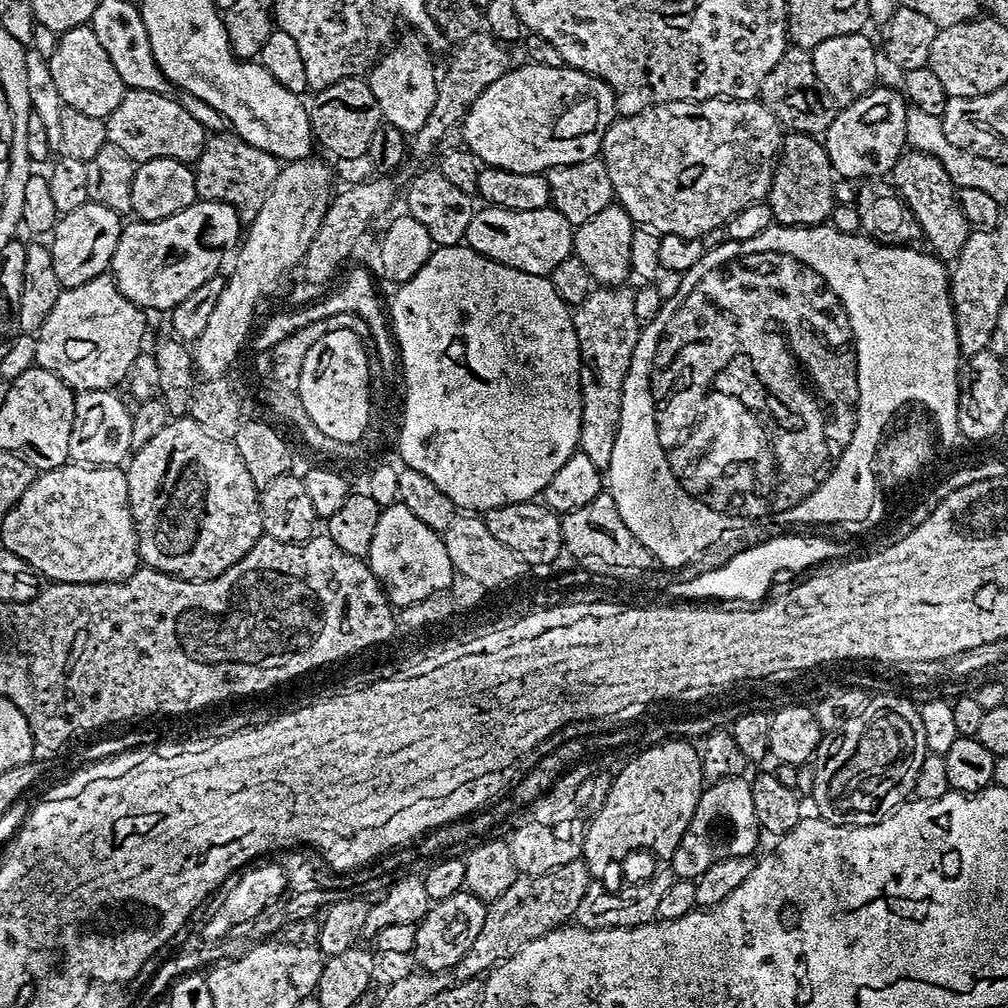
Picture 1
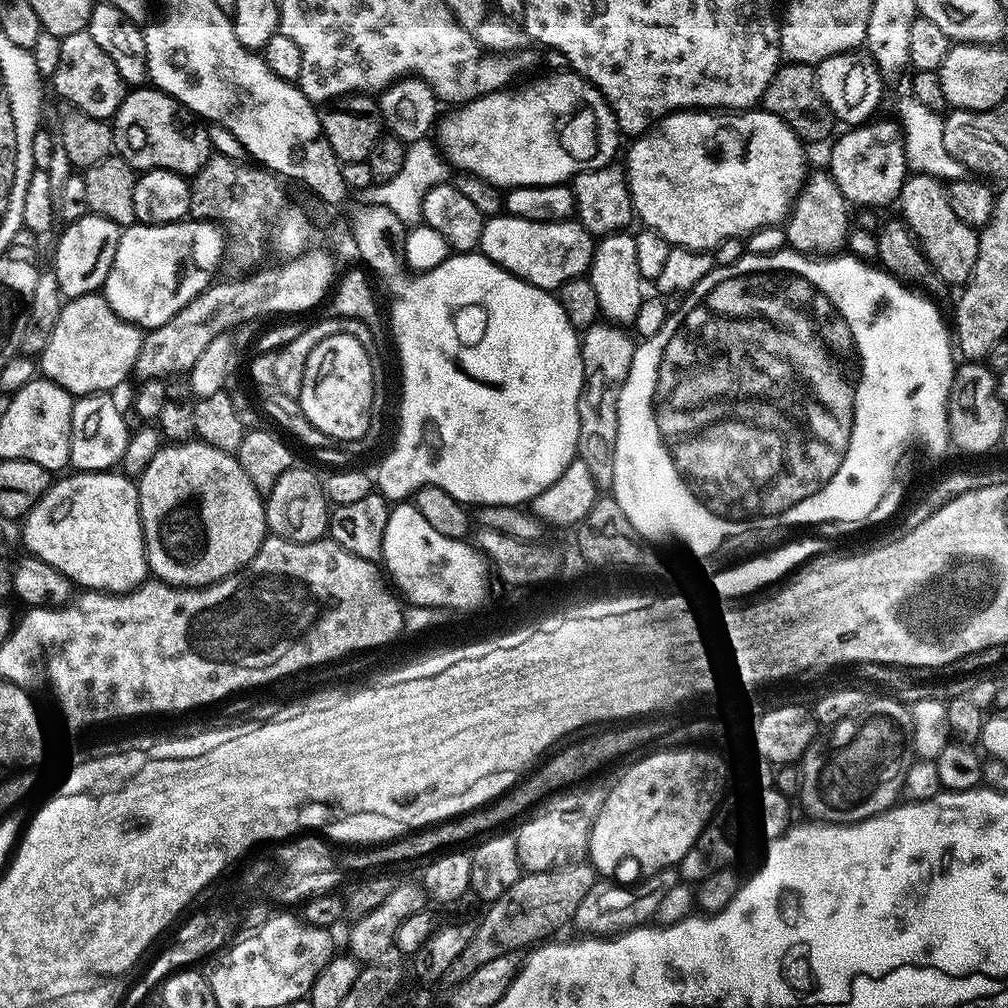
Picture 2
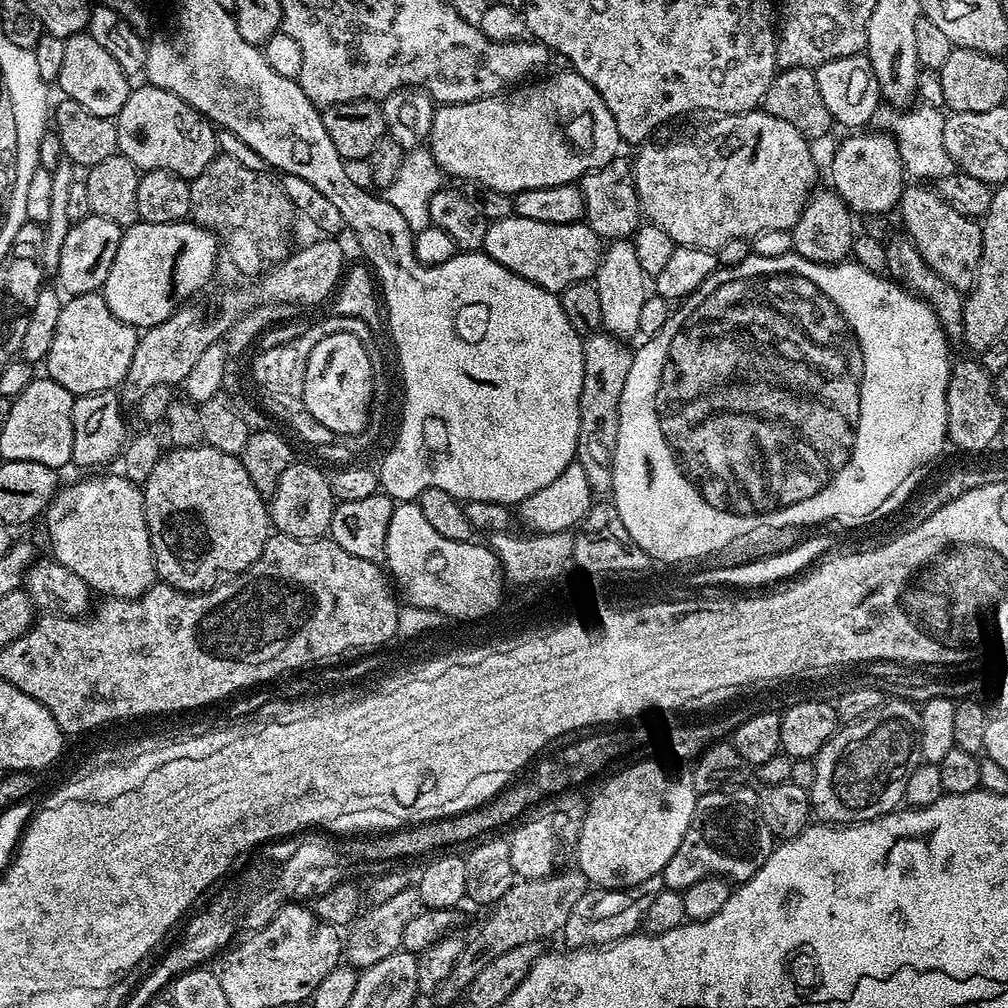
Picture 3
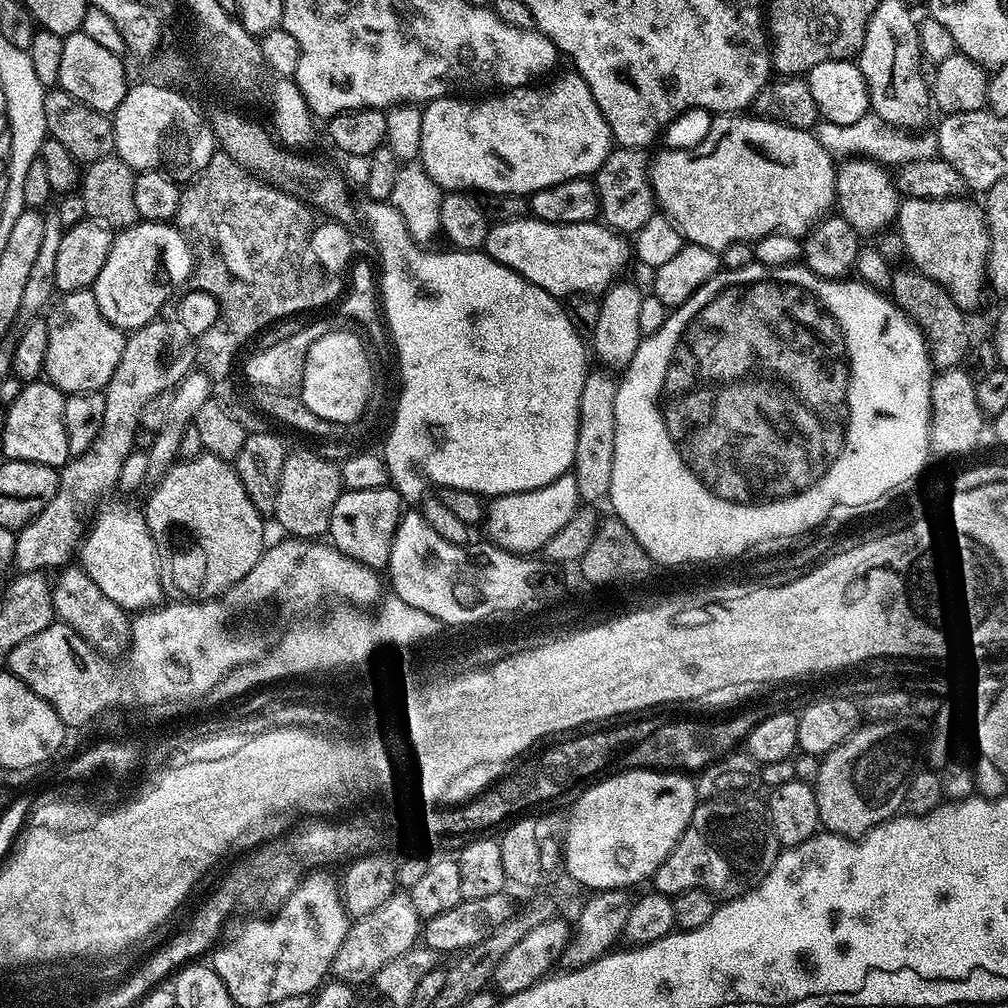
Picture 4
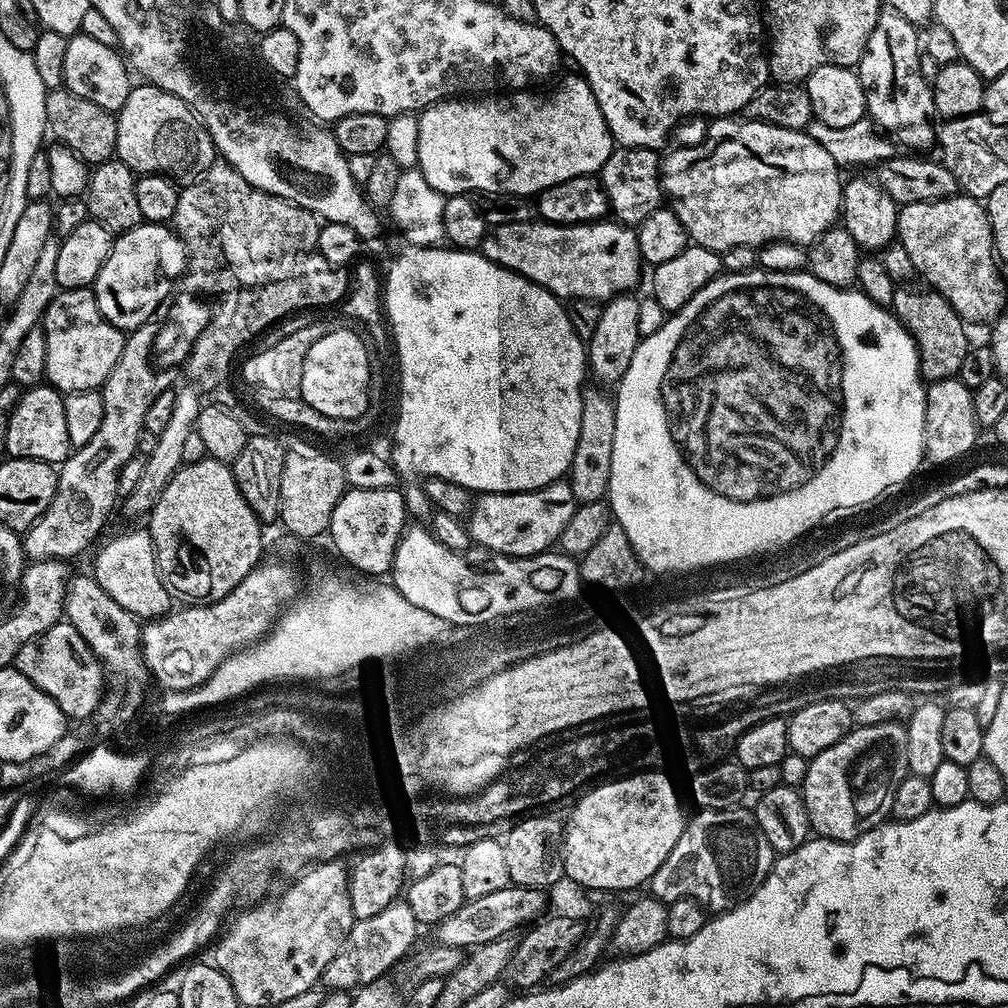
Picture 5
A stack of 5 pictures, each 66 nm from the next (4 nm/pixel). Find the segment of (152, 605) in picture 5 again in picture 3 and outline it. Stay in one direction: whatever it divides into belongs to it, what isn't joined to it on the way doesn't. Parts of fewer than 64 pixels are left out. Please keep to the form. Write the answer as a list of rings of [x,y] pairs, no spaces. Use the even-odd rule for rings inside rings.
[[[123,474],[117,476],[96,476],[93,480],[80,480],[77,484],[61,487],[53,500],[48,503],[48,507],[42,513],[42,521],[48,527],[48,544],[52,547],[50,552],[51,559],[58,561],[62,566],[66,566],[66,570],[74,570],[74,574],[78,574],[78,578],[82,578],[82,582],[88,584],[89,589],[100,592],[108,592],[112,598],[139,598],[143,592],[147,592],[149,588],[157,583],[156,564],[152,560],[152,543],[150,542],[150,534],[146,526],[146,518],[144,517],[144,493],[137,485],[134,485]]]

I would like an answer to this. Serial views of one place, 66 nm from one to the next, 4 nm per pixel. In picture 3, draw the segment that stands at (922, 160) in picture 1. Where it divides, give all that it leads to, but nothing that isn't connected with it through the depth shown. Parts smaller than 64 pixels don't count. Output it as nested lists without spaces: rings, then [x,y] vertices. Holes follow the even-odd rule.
[[[905,187],[900,195],[898,213],[904,219],[903,231],[916,245],[918,254],[922,254],[924,261],[942,278],[946,278],[950,286],[971,289],[976,283],[976,271],[982,254],[982,234],[977,221],[971,216],[958,214],[958,210],[936,195],[931,187],[920,187],[924,188]]]

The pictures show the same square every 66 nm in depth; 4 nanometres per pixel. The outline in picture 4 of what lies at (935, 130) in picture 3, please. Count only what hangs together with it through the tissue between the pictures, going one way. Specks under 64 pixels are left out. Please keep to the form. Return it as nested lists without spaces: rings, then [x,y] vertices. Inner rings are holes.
[[[869,110],[862,118],[858,118],[858,122],[850,122],[849,124],[839,124],[838,122],[821,119],[814,129],[814,135],[817,142],[827,152],[831,152],[833,157],[864,157],[885,166],[893,166],[892,164],[903,166],[930,160],[937,155],[935,131],[924,131],[899,128],[890,122],[886,122],[886,118],[882,118],[877,112]]]

